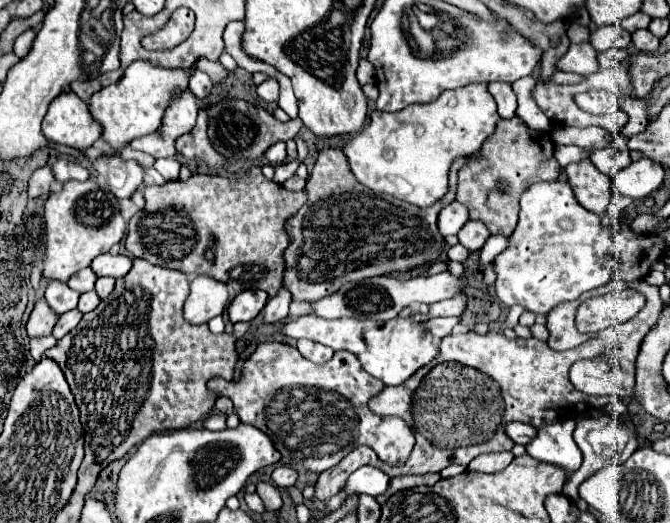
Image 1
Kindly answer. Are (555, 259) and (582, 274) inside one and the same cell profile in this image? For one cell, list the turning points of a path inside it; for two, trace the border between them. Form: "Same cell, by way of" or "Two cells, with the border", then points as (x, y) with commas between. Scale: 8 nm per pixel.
Same cell, by way of (569, 266)

